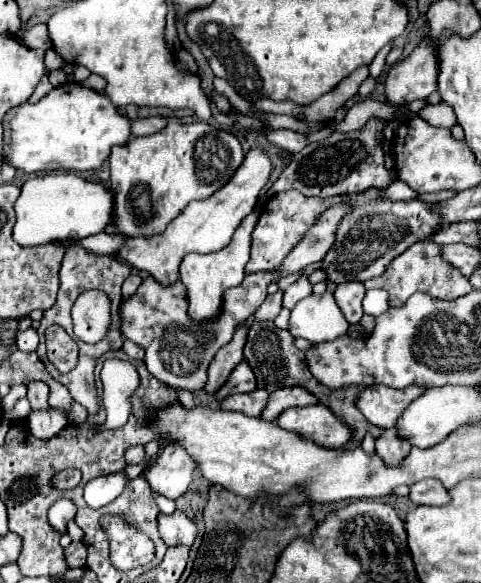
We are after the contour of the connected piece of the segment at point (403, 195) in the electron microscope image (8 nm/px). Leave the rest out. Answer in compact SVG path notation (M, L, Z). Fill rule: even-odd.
M398 179L385 190L384 196L393 201L407 201L417 198L418 193L412 190L405 182Z

